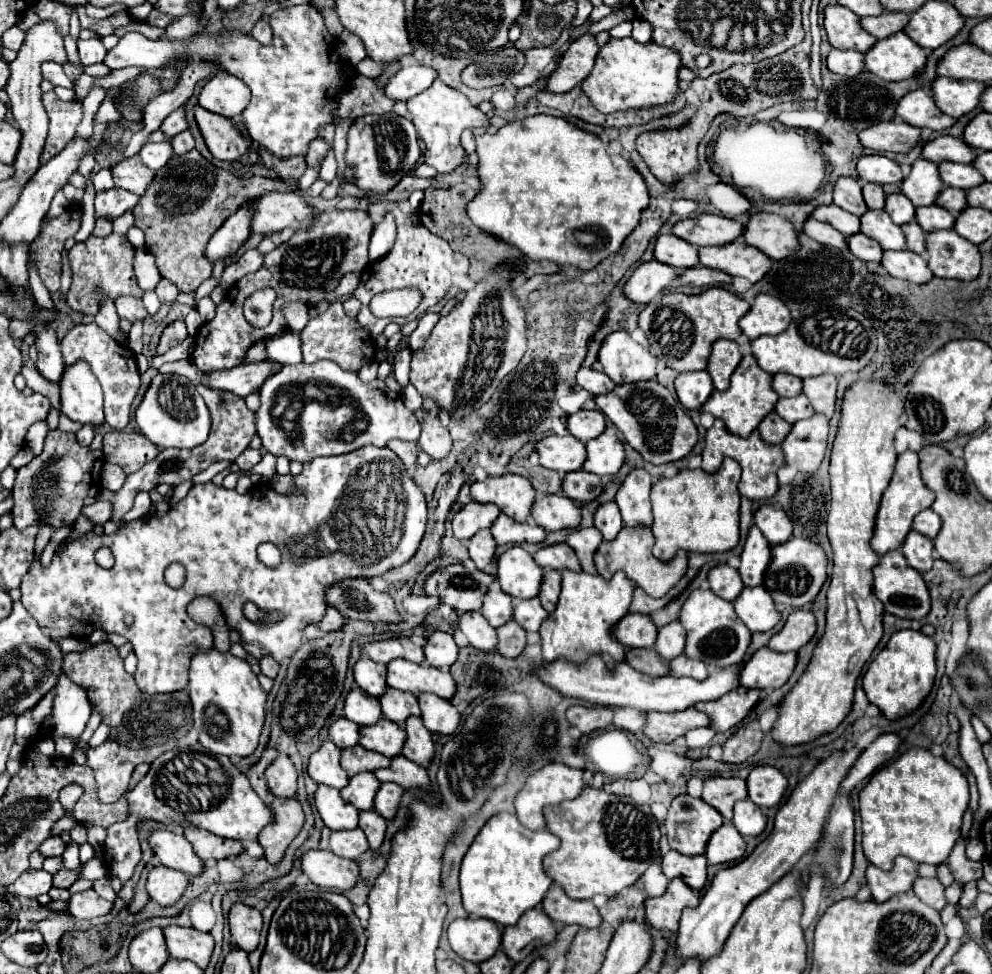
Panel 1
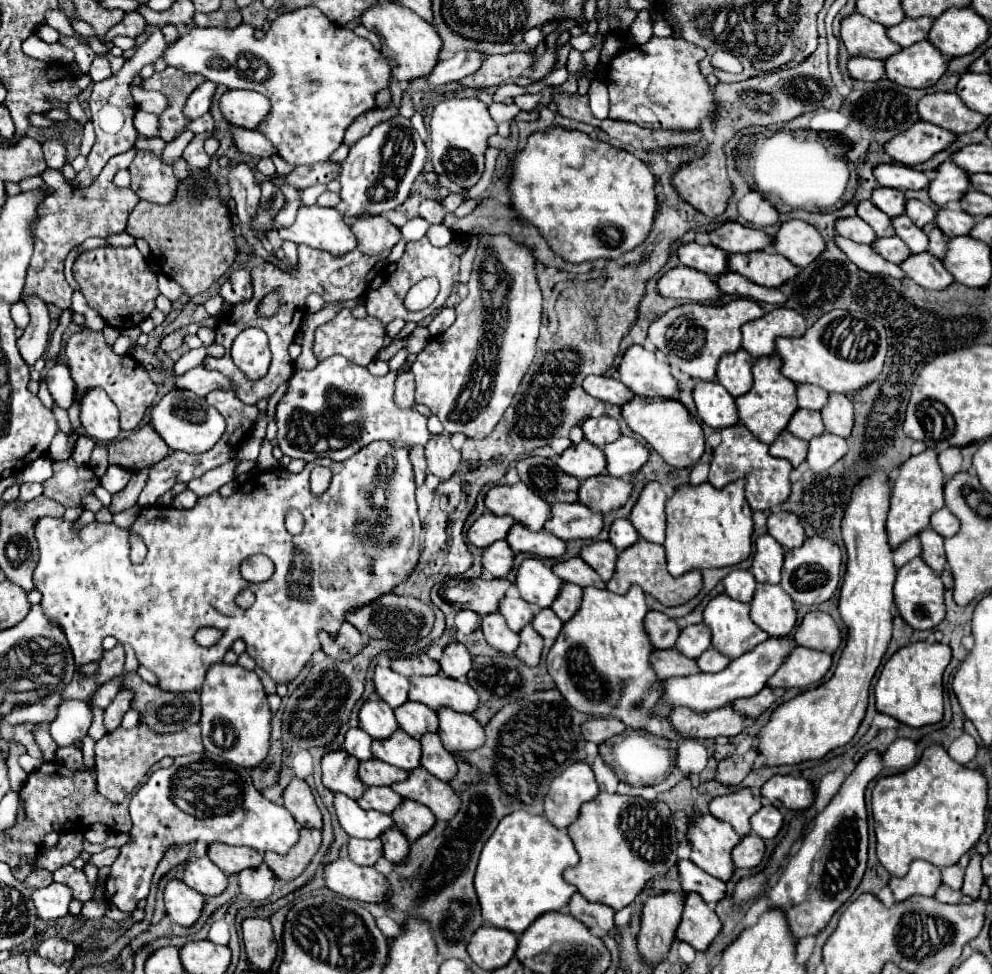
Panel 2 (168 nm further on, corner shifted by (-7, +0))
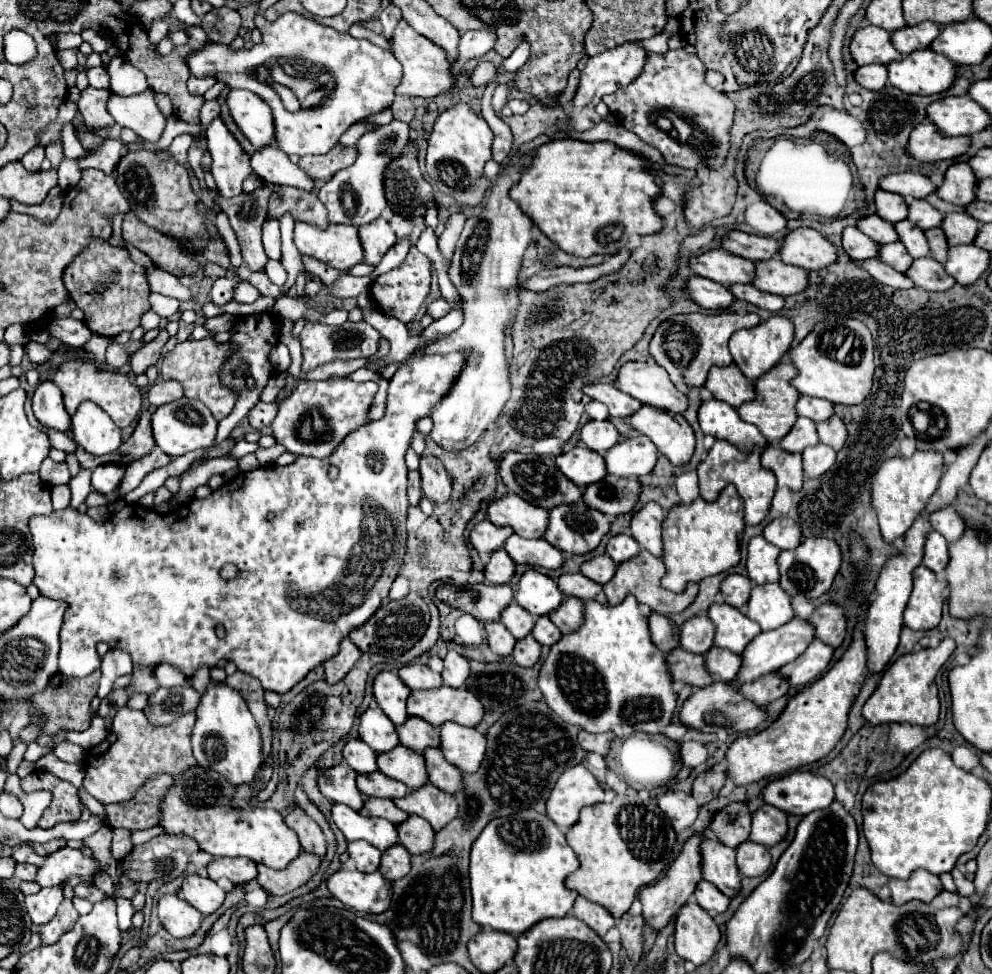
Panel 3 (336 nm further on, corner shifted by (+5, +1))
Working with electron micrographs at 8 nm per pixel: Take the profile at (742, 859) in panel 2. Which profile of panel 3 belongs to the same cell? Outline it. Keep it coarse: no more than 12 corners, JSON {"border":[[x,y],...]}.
{"border":[[747,840],[737,848],[743,876],[763,876],[771,866],[765,846]]}

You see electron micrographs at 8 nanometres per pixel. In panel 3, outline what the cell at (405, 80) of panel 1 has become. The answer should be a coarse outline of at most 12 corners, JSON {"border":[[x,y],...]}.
{"border":[[469,30],[461,36],[457,70],[495,46],[493,30]]}

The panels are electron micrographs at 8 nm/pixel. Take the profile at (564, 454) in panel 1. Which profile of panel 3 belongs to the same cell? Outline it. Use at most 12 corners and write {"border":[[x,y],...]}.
{"border":[[585,446],[557,458],[581,488],[603,480],[605,460]]}

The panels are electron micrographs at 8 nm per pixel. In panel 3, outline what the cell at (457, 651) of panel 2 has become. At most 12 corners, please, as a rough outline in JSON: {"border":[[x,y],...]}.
{"border":[[449,650],[443,658],[443,680],[451,688],[465,686],[469,662]]}

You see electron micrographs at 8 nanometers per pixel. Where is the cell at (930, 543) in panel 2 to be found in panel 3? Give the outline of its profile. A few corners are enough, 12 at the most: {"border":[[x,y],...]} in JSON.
{"border":[[931,532],[923,566],[939,574],[949,564],[949,542]]}

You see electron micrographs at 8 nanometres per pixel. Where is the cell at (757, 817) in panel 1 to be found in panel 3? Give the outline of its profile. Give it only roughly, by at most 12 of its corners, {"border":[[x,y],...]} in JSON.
{"border":[[763,804],[753,814],[751,840],[775,846],[787,834],[787,814]]}

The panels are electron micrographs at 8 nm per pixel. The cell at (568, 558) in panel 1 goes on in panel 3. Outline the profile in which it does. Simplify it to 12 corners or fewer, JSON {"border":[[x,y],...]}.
{"border":[[583,574],[557,580],[565,596],[607,604],[603,586]]}

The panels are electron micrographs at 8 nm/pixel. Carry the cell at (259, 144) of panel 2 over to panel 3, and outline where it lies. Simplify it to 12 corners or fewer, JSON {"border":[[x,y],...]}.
{"border":[[273,144],[251,156],[263,182],[319,190],[319,184]]}

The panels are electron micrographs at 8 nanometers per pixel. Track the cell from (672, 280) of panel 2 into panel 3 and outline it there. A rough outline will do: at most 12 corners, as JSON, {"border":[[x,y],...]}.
{"border":[[691,276],[689,296],[707,310],[731,308],[733,294],[713,280]]}

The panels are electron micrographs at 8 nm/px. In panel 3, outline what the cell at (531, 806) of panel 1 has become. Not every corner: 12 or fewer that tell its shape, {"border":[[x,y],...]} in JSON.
{"border":[[583,764],[563,772],[547,816],[567,832],[581,808],[605,802],[601,782]]}

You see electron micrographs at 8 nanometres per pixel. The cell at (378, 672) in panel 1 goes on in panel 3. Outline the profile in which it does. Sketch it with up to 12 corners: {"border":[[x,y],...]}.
{"border":[[397,672],[373,682],[375,700],[393,724],[403,724],[409,686]]}

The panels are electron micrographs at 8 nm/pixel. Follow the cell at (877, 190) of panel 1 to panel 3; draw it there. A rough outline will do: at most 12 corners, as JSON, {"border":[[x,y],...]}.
{"border":[[877,190],[877,214],[891,224],[907,218],[907,200]]}

